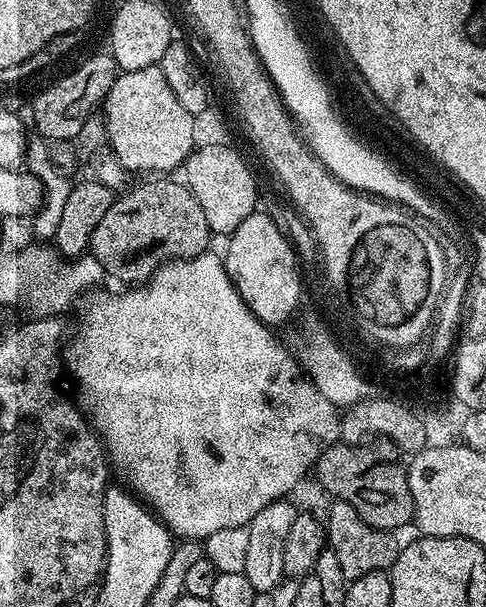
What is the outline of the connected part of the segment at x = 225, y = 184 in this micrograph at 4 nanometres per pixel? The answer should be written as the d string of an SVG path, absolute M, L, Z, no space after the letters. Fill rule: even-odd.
M206 149L203 153L191 154L182 166L182 173L185 173L186 184L190 192L194 195L194 199L198 199L198 203L202 206L202 212L206 214L206 223L212 228L213 234L230 235L238 227L238 223L242 223L242 219L246 219L248 209L257 212L257 204L252 201L252 180L248 176L248 170L240 164L240 161L233 156L233 153L227 149Z

